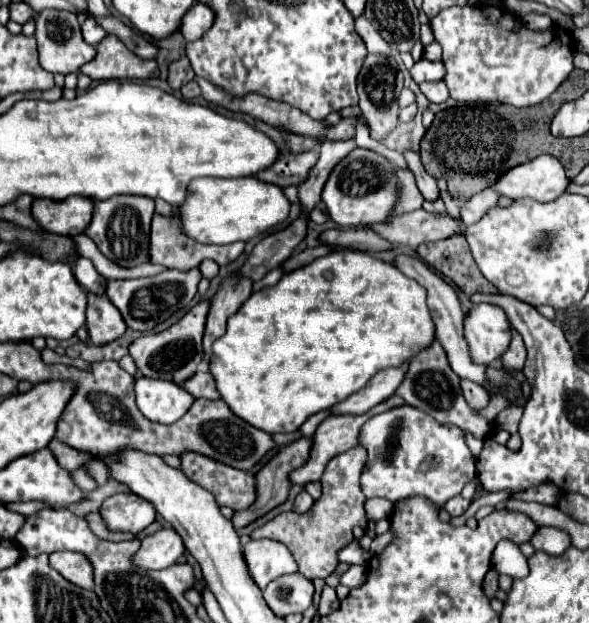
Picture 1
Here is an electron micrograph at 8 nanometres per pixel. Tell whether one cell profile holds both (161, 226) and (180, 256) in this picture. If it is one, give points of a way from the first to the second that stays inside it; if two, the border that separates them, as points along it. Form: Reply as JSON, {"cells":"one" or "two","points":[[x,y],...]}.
{"cells":"one","points":[[173,241]]}

